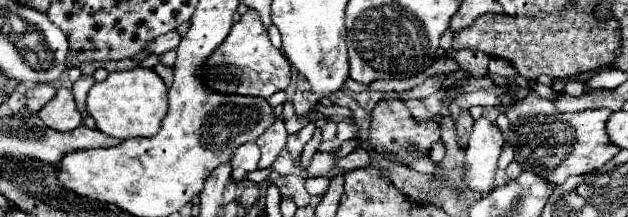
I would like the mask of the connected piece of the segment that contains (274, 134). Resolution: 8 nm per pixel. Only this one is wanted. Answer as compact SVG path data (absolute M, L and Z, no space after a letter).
M277 117L275 123L265 131L265 135L261 135L261 137L257 139L257 145L259 145L259 149L261 149L259 169L269 167L269 165L277 159L279 151L281 151L281 149L285 147L285 143L287 143L287 137L289 137L289 133L287 133L287 129L285 129L285 119L283 119L283 117Z

